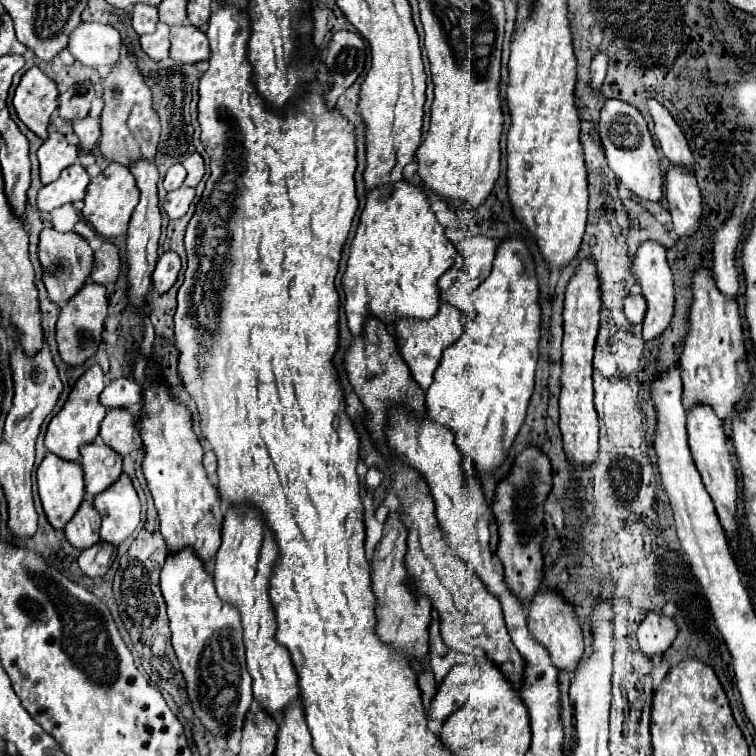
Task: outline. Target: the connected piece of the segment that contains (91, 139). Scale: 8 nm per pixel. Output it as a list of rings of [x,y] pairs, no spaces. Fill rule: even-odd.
[[[84,118],[74,122],[74,134],[78,138],[78,146],[82,152],[92,152],[100,138],[100,122],[98,118]]]

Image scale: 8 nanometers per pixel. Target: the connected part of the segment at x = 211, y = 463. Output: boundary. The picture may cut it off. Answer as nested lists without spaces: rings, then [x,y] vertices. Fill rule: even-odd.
[[[212,450],[204,452],[204,470],[206,470],[208,478],[214,482],[216,480],[216,456]]]

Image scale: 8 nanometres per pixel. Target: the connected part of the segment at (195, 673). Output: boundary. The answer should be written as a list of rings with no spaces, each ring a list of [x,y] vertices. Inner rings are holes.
[[[190,548],[180,550],[178,554],[168,554],[160,574],[160,588],[168,606],[172,646],[178,656],[180,672],[184,674],[186,680],[186,692],[192,702],[192,710],[210,734],[214,734],[216,738],[228,738],[236,730],[242,730],[246,712],[252,704],[252,678],[246,670],[246,660],[244,660],[240,616],[236,608],[228,606],[218,598],[210,572],[206,572],[200,558]]]

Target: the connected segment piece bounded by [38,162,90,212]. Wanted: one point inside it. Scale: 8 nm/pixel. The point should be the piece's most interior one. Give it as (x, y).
(71, 185)

